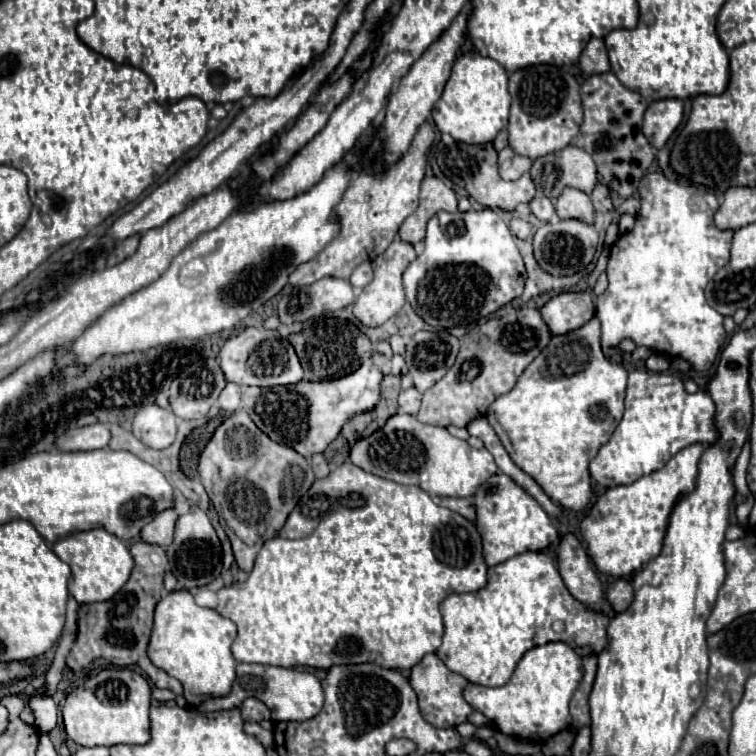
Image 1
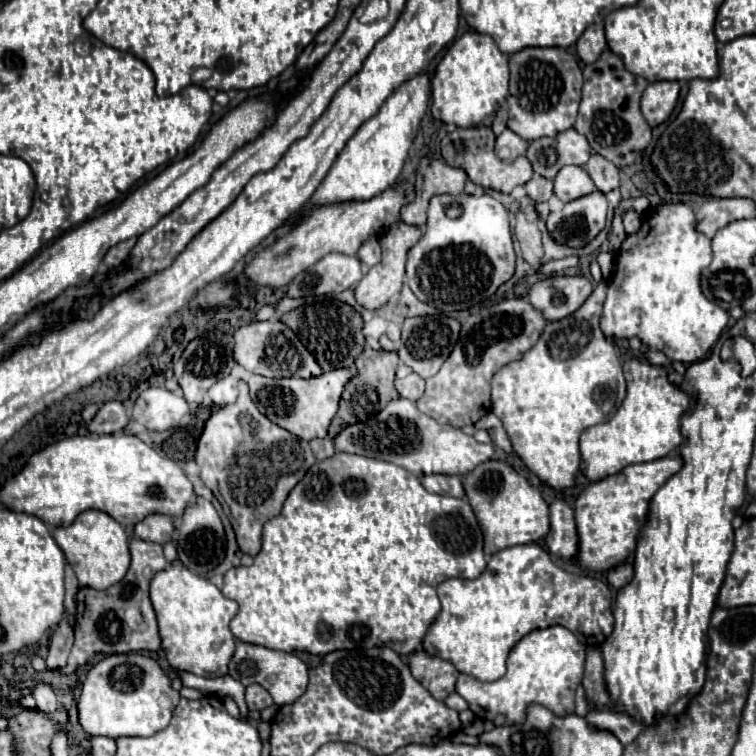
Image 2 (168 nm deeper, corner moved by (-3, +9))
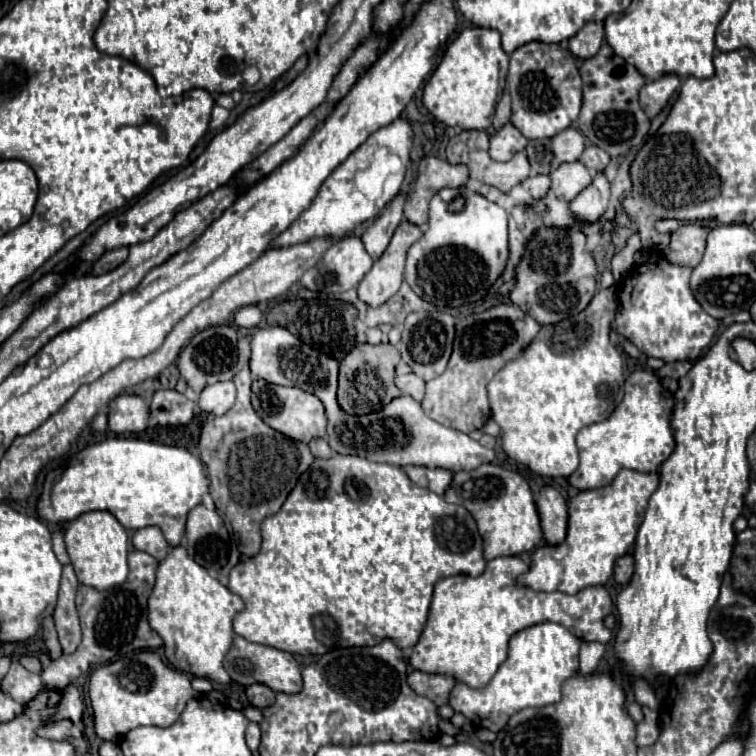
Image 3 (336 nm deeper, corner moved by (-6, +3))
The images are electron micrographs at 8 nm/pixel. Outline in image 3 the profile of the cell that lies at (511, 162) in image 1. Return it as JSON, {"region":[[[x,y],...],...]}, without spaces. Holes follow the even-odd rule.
{"region":[[[507,122],[505,126],[501,126],[491,134],[489,154],[493,160],[505,162],[505,160],[511,160],[515,152],[525,150],[525,146],[527,146],[527,138],[511,122]]]}

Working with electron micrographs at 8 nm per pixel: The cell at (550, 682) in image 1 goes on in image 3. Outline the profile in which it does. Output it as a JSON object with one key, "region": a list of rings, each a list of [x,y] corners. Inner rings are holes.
{"region":[[[541,622],[519,630],[509,640],[507,660],[485,688],[469,688],[457,682],[449,694],[449,706],[473,724],[499,732],[507,720],[527,706],[549,706],[561,700],[563,682],[579,668],[581,640],[561,624]]]}

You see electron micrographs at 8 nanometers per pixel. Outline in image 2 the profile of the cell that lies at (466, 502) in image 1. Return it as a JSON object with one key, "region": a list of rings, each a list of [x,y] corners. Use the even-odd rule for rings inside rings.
{"region":[[[442,474],[422,476],[422,486],[428,492],[434,492],[434,494],[448,494],[448,496],[454,496],[454,498],[466,496],[460,476],[442,476]]]}

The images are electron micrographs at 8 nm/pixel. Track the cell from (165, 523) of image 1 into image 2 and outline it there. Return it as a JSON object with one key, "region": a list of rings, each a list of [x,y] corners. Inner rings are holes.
{"region":[[[150,514],[142,522],[136,524],[134,534],[148,542],[166,544],[166,542],[170,542],[170,538],[174,534],[174,518],[170,518],[166,514]]]}

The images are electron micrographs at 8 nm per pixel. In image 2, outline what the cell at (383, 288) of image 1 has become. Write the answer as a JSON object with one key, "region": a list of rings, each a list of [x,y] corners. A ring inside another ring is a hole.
{"region":[[[396,222],[396,226],[392,226],[392,230],[388,230],[388,234],[382,238],[382,260],[380,264],[372,266],[370,272],[360,280],[358,288],[356,288],[356,302],[360,306],[364,306],[366,310],[378,310],[382,308],[394,294],[400,292],[402,284],[404,284],[404,266],[406,266],[406,254],[408,250],[420,240],[420,230],[416,226],[408,226],[404,222]]]}

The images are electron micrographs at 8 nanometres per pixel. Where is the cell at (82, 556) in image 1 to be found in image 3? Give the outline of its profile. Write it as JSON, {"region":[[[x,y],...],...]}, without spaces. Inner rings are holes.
{"region":[[[95,510],[77,516],[65,530],[65,544],[81,584],[107,590],[123,584],[123,580],[127,578],[127,532],[111,512]]]}

